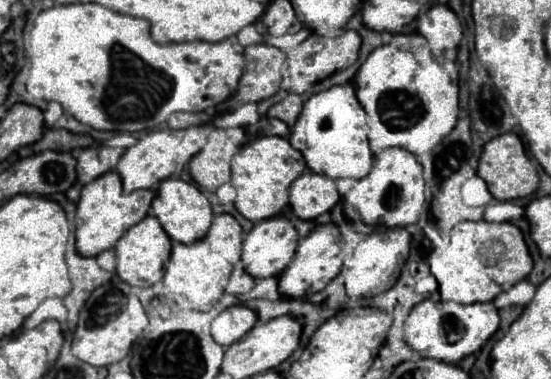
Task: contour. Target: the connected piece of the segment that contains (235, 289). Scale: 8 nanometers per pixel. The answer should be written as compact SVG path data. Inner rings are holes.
M237 265L231 273L231 279L225 291L231 295L243 295L243 293L249 293L253 287L255 287L255 279L241 265Z

